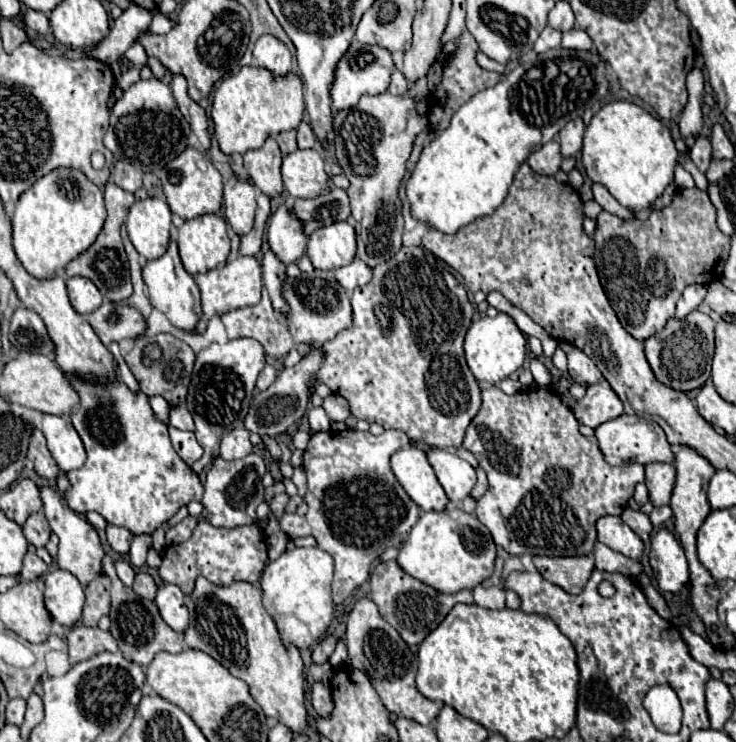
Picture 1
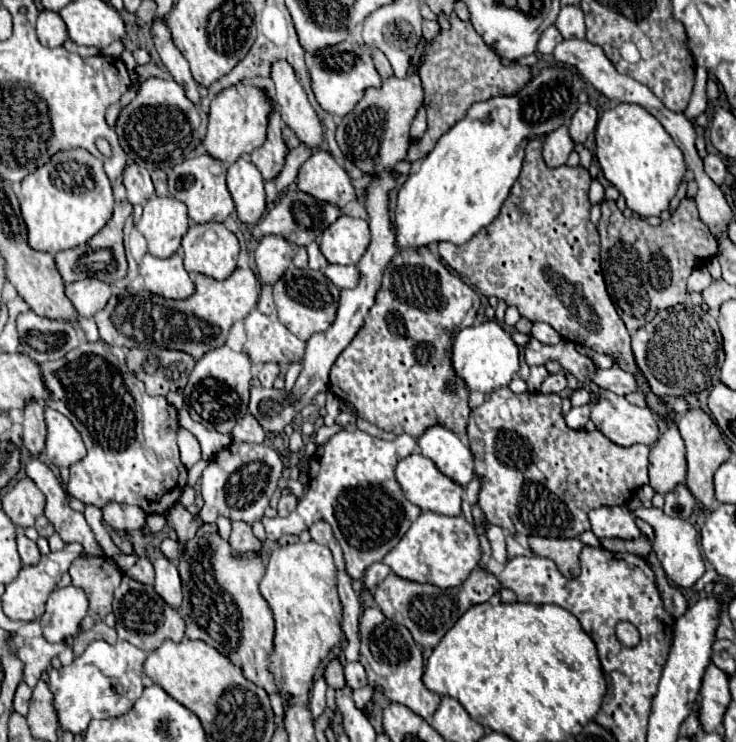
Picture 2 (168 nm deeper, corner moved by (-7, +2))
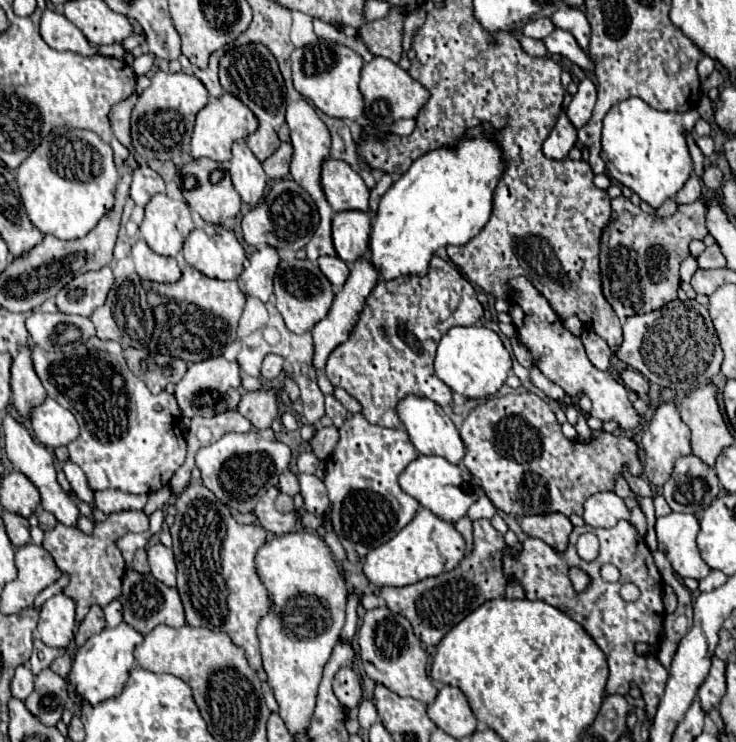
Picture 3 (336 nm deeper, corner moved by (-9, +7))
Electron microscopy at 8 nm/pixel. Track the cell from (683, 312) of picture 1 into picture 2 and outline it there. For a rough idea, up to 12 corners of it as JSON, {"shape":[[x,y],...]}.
{"shape":[[700,265],[688,277],[688,291],[700,293],[712,283],[706,265]]}

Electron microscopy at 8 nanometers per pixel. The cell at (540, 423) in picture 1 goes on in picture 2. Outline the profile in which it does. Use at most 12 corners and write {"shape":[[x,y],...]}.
{"shape":[[562,399],[472,409],[478,505],[578,537],[648,483],[646,445],[568,429]]}

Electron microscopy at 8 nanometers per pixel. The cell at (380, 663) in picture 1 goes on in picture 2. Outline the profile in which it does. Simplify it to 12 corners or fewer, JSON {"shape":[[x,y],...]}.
{"shape":[[378,607],[360,617],[370,687],[426,721],[440,695],[422,683],[424,657]]}

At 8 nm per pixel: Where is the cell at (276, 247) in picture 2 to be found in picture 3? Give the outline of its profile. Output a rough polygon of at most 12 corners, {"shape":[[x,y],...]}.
{"shape":[[274,246],[258,248],[240,274],[248,296],[272,298],[280,256]]}

